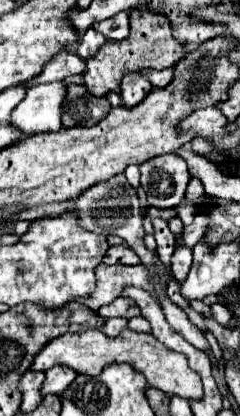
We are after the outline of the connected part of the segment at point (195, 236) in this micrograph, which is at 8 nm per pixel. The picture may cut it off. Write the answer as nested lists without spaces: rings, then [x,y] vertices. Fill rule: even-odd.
[[[196,214],[194,222],[184,228],[182,232],[182,246],[192,248],[196,242],[200,242],[206,236],[208,230],[208,216],[206,214]]]

